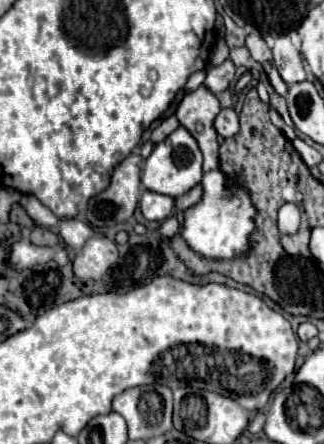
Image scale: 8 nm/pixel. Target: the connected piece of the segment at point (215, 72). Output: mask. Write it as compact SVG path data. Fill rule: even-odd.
M227 59L225 63L207 69L207 77L205 77L205 83L203 83L203 85L205 85L211 93L219 95L219 93L225 91L225 87L229 87L233 75L235 75L235 65L233 65L231 59Z

